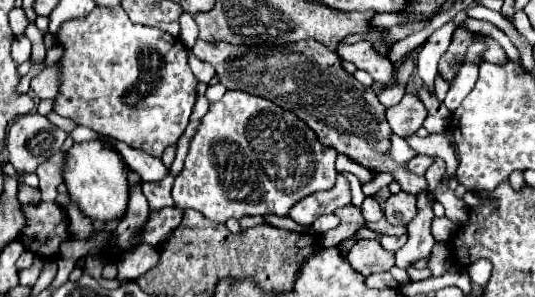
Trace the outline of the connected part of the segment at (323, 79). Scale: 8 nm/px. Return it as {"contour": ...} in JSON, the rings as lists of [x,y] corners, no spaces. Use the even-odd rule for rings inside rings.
{"contour":[[[197,39],[195,55],[215,67],[219,83],[223,83],[227,91],[247,91],[251,95],[269,99],[283,109],[293,111],[317,133],[325,145],[333,147],[335,151],[349,155],[363,167],[393,173],[395,181],[399,181],[405,193],[417,195],[427,191],[429,185],[425,177],[405,171],[403,163],[385,159],[391,129],[385,119],[385,107],[379,103],[377,93],[349,75],[341,67],[339,55],[325,49],[325,45],[317,43],[315,39],[281,47],[259,47],[259,57],[255,57],[253,51],[243,45],[229,45],[223,41],[203,43]],[[291,59],[295,59],[295,63]]]}

